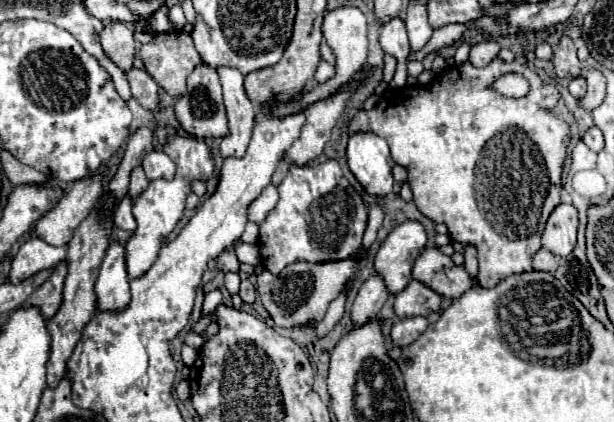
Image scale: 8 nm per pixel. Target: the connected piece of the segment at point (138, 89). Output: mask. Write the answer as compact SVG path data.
M132 68L128 72L128 82L132 88L132 96L146 108L156 110L158 108L158 86L156 82L146 74L146 70Z

